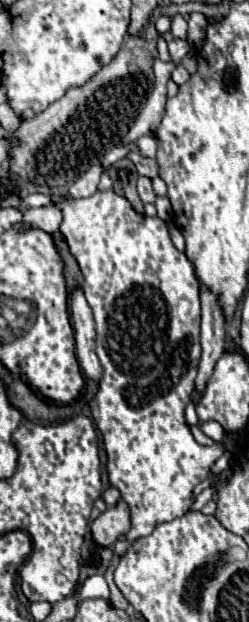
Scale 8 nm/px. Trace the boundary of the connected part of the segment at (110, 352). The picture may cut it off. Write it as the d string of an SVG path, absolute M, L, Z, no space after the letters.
M111 189L109 191L97 191L95 195L87 197L87 199L71 199L71 197L61 197L59 203L55 203L61 213L63 213L63 223L61 223L61 233L73 253L73 257L77 259L81 273L85 277L85 297L89 307L93 309L93 317L95 317L95 325L97 325L97 355L101 359L103 365L103 379L99 381L99 391L95 395L95 399L91 401L91 411L93 411L93 421L97 425L97 429L103 435L103 443L105 443L105 451L107 451L107 473L109 473L109 481L113 487L117 487L121 491L121 497L129 503L131 507L131 529L127 533L129 541L135 541L139 537L149 535L157 525L167 523L175 517L185 515L195 497L193 497L193 489L205 481L209 477L209 469L211 465L223 455L225 447L221 445L213 445L213 447L205 447L199 445L195 441L195 437L191 435L191 429L185 421L185 407L191 399L191 391L193 391L193 383L197 377L197 365L201 359L201 343L199 343L199 323L201 323L201 305L199 305L199 281L195 279L195 271L191 271L191 263L187 263L187 257L183 253L179 253L175 249L175 245L171 243L169 231L165 227L165 221L159 217L147 219L145 215L139 215L137 211L133 211L133 207L127 203L127 199L115 195Z

